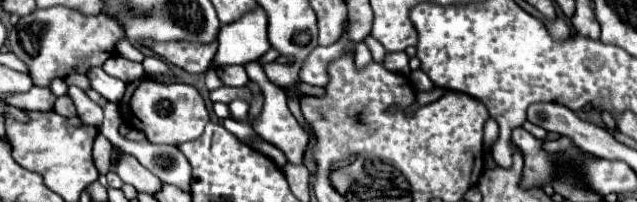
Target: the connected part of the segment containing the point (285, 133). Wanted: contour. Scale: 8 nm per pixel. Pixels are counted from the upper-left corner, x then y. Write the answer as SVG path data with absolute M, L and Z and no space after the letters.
M257 62L245 64L245 70L247 70L249 80L261 86L263 96L265 96L265 104L263 104L261 114L251 120L253 130L255 130L265 142L277 146L277 148L287 156L287 160L289 160L291 164L303 164L303 152L305 152L305 148L307 148L309 136L301 130L301 126L299 126L299 122L295 120L295 116L289 112L289 108L287 108L287 94L285 94L281 88L273 86L273 84L265 78L265 72L263 72L263 68L261 68Z

